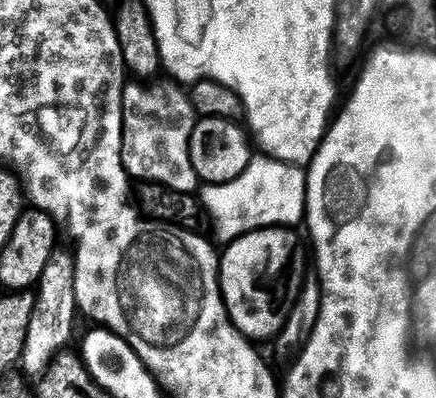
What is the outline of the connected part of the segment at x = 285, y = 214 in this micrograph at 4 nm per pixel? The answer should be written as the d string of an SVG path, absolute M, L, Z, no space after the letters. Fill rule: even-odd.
M264 154L254 155L247 170L243 170L239 178L226 184L210 184L200 189L199 203L204 215L209 215L209 220L213 223L212 239L218 245L228 246L241 236L258 232L260 228L296 229L296 224L305 220L308 181L304 167Z

